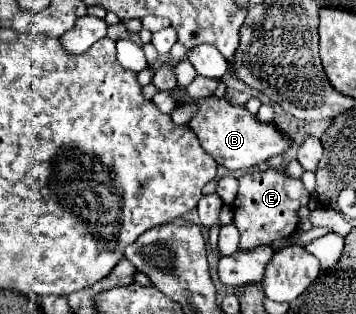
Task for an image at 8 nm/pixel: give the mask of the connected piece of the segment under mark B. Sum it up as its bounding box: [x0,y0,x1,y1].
[189,98,291,170]

